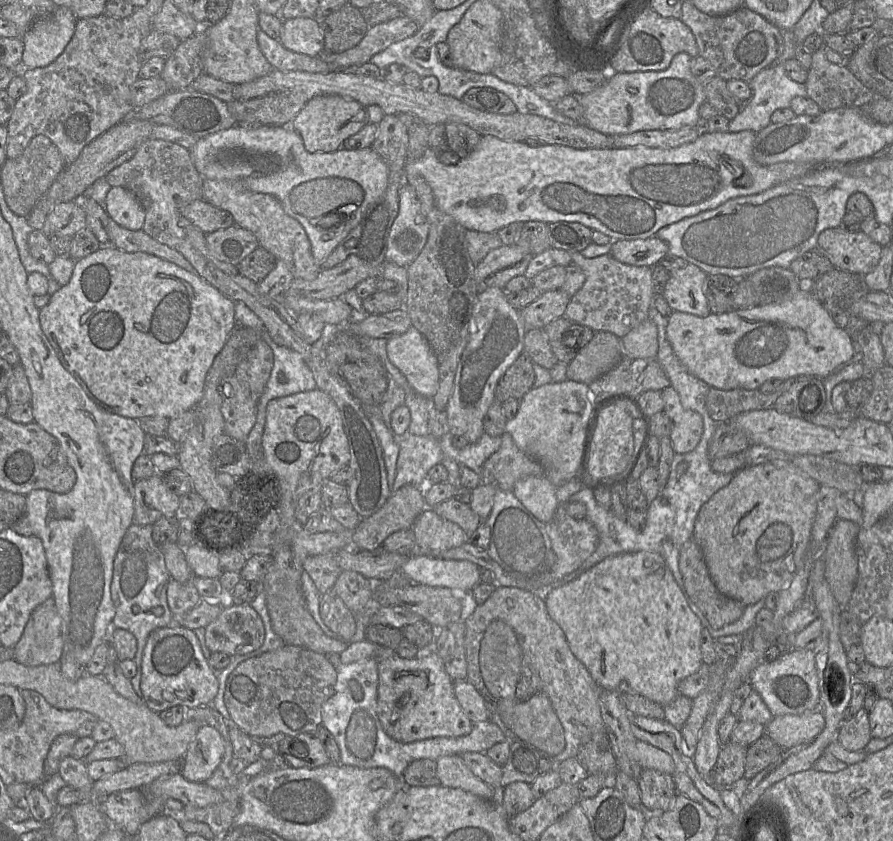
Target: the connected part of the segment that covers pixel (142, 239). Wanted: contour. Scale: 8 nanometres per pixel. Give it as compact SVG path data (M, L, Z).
M109 219L110 244L128 253L143 252L167 260L182 269L195 273L193 266L178 251L162 244L141 230L129 230Z

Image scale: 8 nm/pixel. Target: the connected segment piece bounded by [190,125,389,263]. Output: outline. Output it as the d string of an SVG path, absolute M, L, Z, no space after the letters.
M235 125L229 129L221 130L199 139L191 148L190 152L196 170L204 179L240 182L246 189L252 192L269 194L277 198L285 213L297 220L305 230L311 244L312 255L317 263L322 263L331 254L331 252L348 237L350 232L359 224L363 214L368 210L368 208L384 195L389 180L389 169L386 163L372 148L355 151L339 149L330 153L310 153L305 149L301 136L289 126Z

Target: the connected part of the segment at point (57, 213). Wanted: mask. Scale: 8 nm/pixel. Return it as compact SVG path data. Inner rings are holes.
M79 201L57 203L47 215L41 231L47 237L73 237L86 225L86 214Z

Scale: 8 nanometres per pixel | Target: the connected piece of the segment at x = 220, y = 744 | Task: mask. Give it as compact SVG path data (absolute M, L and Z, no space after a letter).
M203 725L182 758L180 773L192 782L205 782L220 765L224 753L224 739L219 731Z

